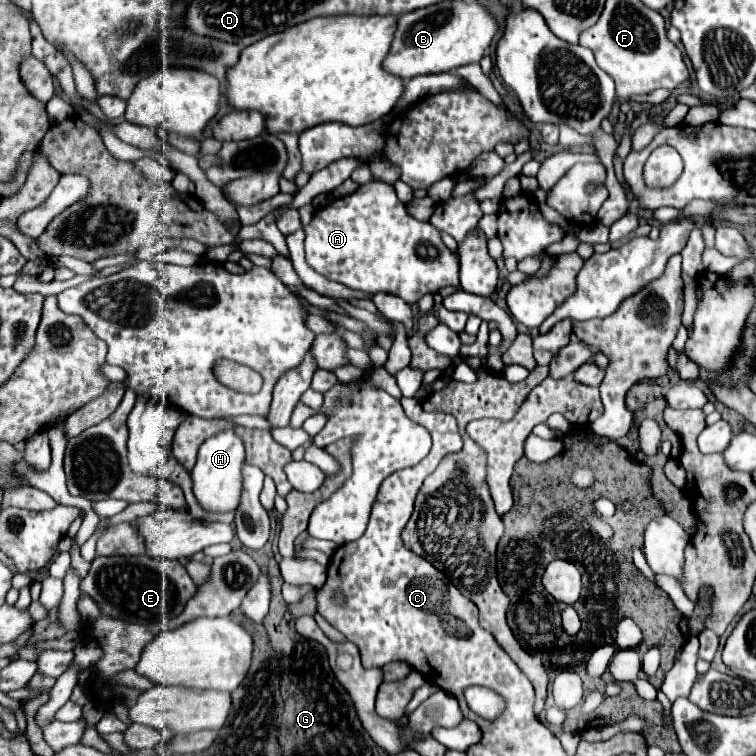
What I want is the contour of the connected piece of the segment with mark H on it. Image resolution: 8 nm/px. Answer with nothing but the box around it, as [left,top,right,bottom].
[192,431,244,513]

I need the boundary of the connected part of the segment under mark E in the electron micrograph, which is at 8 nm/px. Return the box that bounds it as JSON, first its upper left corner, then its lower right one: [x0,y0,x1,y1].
[80,555,198,625]

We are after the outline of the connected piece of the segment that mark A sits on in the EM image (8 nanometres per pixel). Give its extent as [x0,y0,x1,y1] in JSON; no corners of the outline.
[304,183,458,305]

